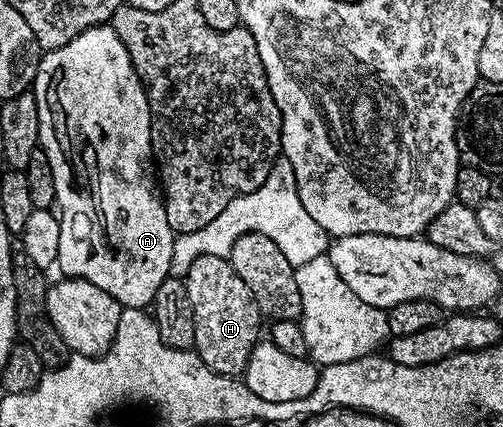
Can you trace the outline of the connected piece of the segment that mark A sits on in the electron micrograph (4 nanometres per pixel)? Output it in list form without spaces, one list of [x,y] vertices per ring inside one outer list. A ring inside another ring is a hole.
[[[111,24],[95,25],[82,35],[70,39],[62,47],[47,50],[41,56],[40,66],[36,72],[36,80],[32,82],[31,92],[36,94],[38,103],[38,131],[40,132],[40,148],[46,151],[46,159],[50,159],[50,171],[54,171],[54,187],[56,207],[61,225],[60,245],[57,255],[57,268],[60,267],[64,277],[80,277],[83,281],[94,283],[94,287],[102,287],[102,291],[120,302],[121,306],[130,309],[144,309],[151,306],[158,287],[169,277],[172,271],[172,243],[174,234],[170,223],[166,223],[166,211],[158,188],[158,177],[154,172],[152,155],[152,136],[150,135],[150,111],[148,100],[144,94],[142,83],[130,63],[130,55],[126,47],[122,47],[122,39],[118,39]]]

